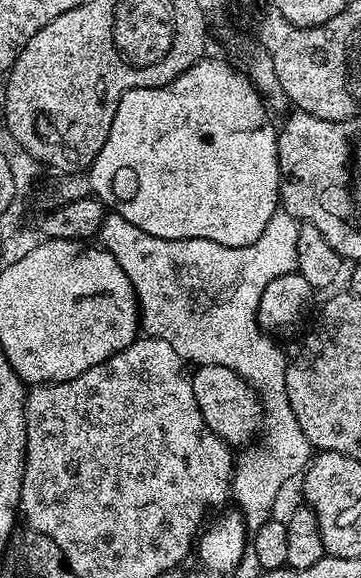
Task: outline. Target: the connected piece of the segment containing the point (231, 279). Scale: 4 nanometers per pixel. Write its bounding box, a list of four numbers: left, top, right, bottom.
[99,212,315,531]

